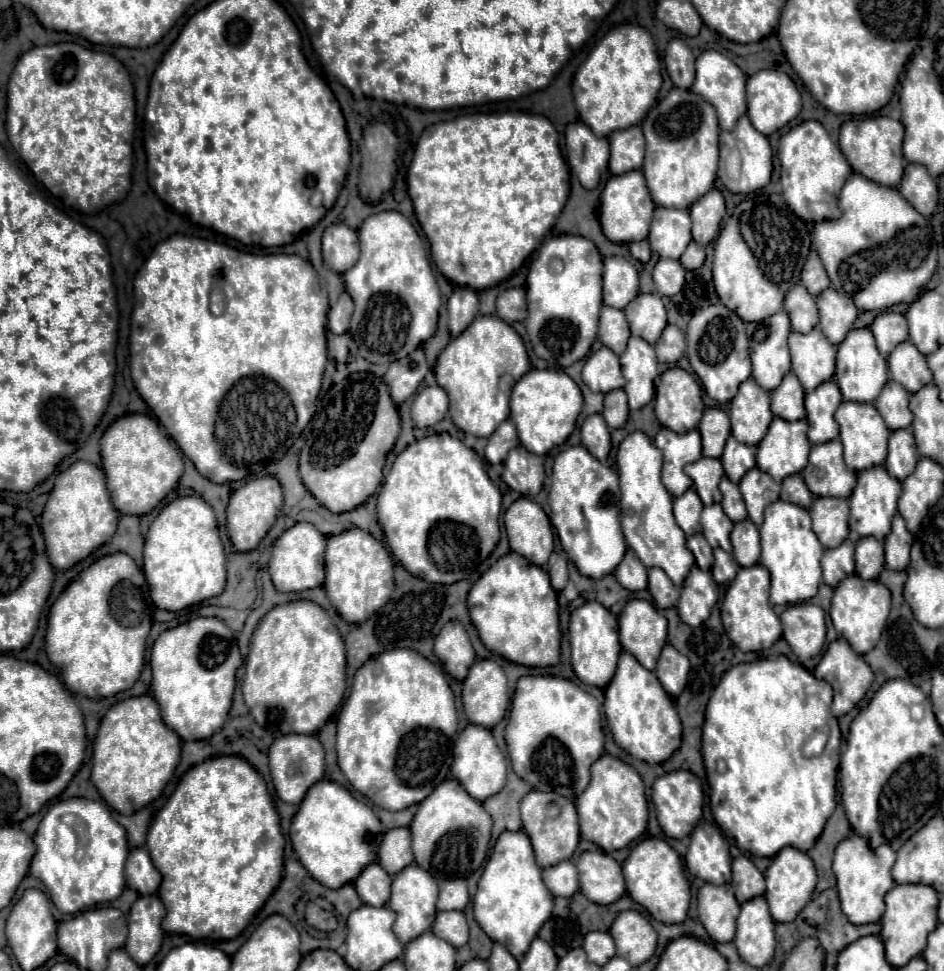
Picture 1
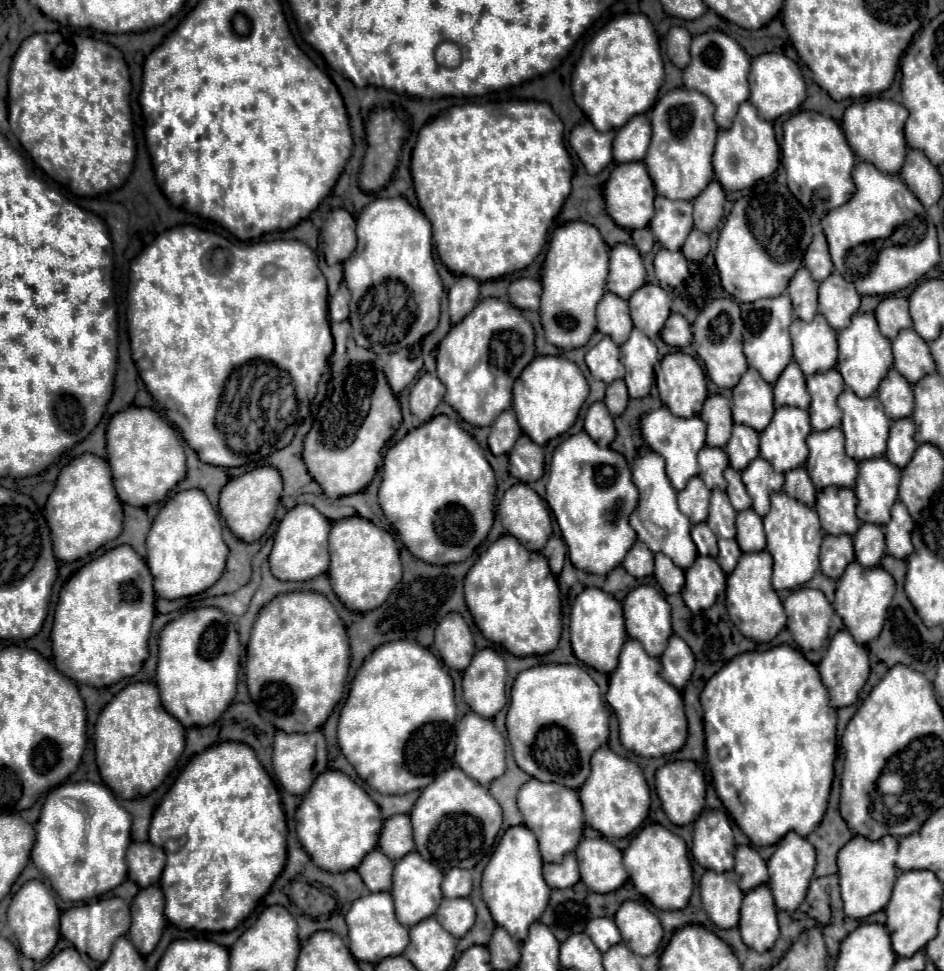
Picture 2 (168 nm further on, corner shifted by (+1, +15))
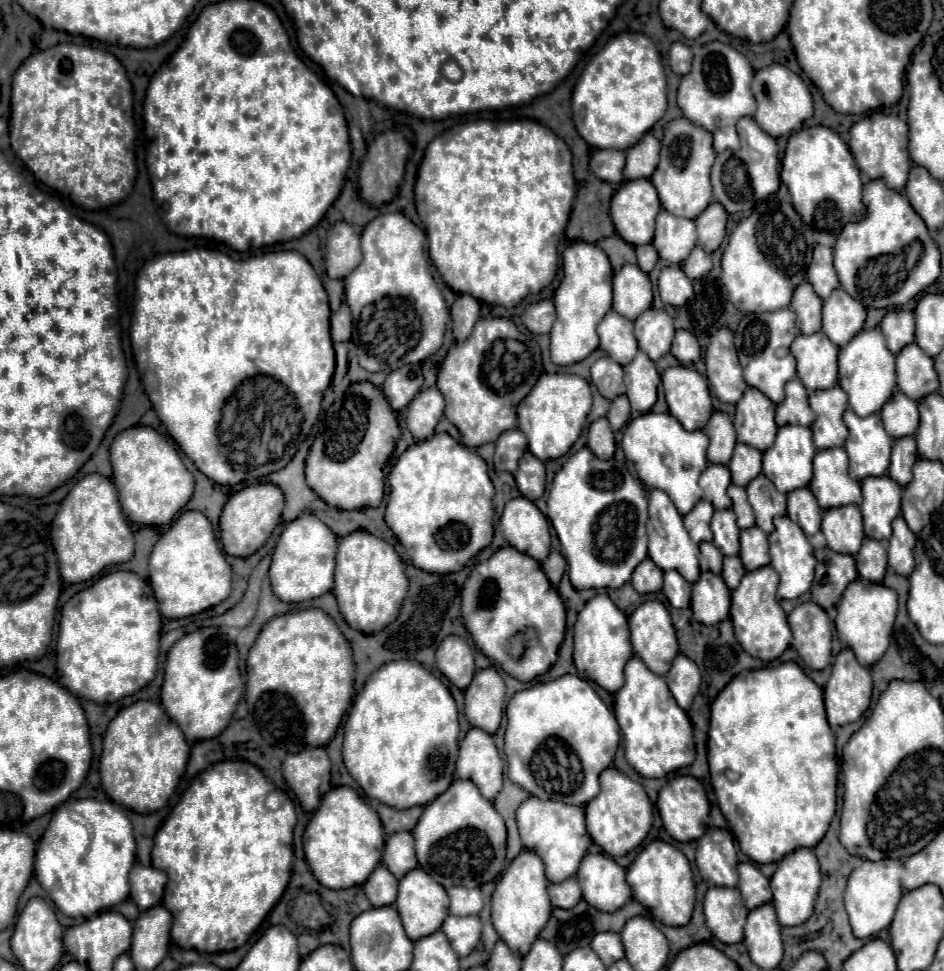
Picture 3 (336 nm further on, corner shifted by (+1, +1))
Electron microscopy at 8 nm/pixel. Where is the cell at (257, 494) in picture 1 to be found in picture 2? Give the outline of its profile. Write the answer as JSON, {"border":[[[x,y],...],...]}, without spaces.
{"border":[[[260,466],[238,478],[232,478],[224,486],[224,490],[220,494],[220,514],[226,520],[226,524],[234,536],[238,536],[244,542],[256,542],[262,538],[266,528],[272,524],[276,506],[280,502],[280,494],[282,494],[280,472],[272,466]]]}

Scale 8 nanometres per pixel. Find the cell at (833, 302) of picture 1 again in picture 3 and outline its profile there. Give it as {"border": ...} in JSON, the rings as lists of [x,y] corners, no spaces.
{"border":[[[836,288],[830,298],[824,300],[822,310],[822,332],[830,338],[832,344],[848,344],[864,326],[866,308],[856,302],[848,292]]]}

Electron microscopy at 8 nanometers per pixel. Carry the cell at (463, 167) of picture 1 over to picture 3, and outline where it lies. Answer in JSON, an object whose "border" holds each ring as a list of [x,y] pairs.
{"border":[[[474,120],[468,124],[460,124],[450,128],[448,132],[436,136],[424,154],[424,160],[416,178],[416,210],[426,228],[430,258],[444,278],[444,282],[458,294],[470,294],[476,300],[486,304],[496,304],[504,308],[514,308],[530,294],[540,294],[546,286],[552,284],[558,270],[558,240],[564,236],[564,228],[570,216],[570,208],[574,202],[574,176],[572,176],[572,154],[568,146],[546,126],[534,120],[520,122],[490,122],[490,120]]]}

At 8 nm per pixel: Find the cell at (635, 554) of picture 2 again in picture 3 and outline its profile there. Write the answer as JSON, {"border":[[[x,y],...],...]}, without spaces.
{"border":[[[646,558],[632,574],[632,586],[636,588],[636,592],[640,594],[652,594],[652,592],[660,592],[662,590],[662,570],[650,560]]]}

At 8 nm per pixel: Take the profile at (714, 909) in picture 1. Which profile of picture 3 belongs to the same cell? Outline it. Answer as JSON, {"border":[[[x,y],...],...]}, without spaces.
{"border":[[[710,886],[704,898],[704,916],[706,926],[720,942],[742,942],[748,910],[742,904],[738,888]]]}

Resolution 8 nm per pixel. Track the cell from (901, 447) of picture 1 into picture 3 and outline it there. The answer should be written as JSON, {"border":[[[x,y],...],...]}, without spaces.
{"border":[[[914,436],[898,438],[892,448],[892,462],[888,468],[888,476],[900,486],[906,486],[912,480],[912,466],[916,460],[918,460],[918,452],[916,452]]]}

